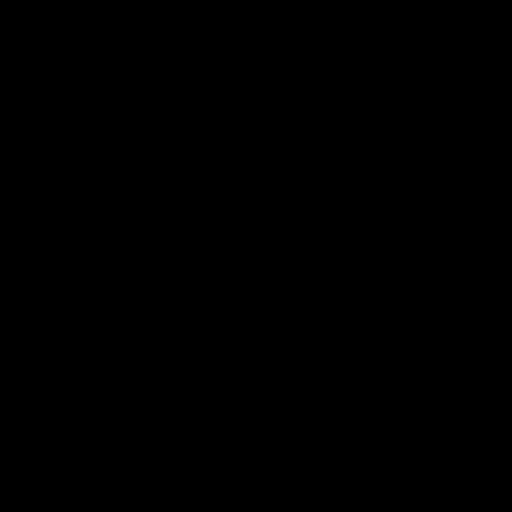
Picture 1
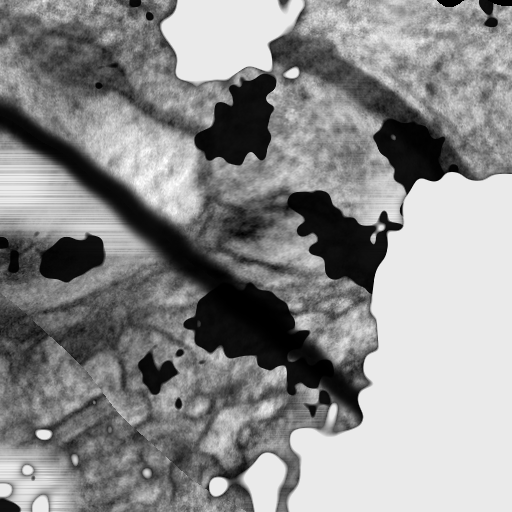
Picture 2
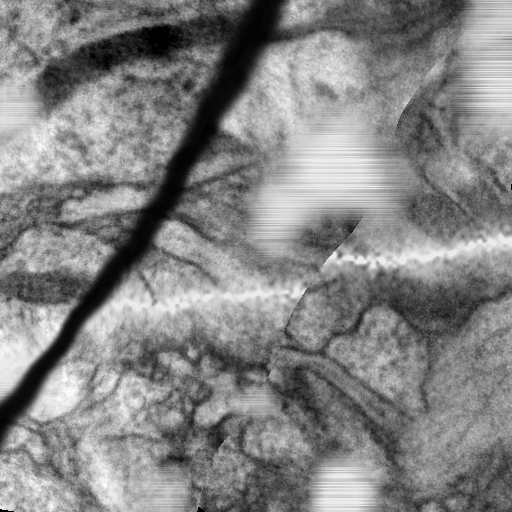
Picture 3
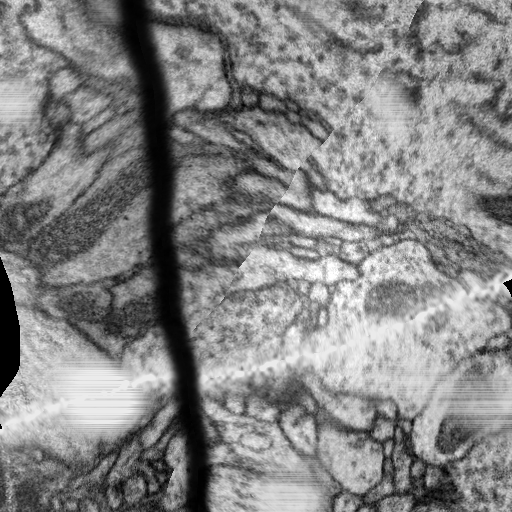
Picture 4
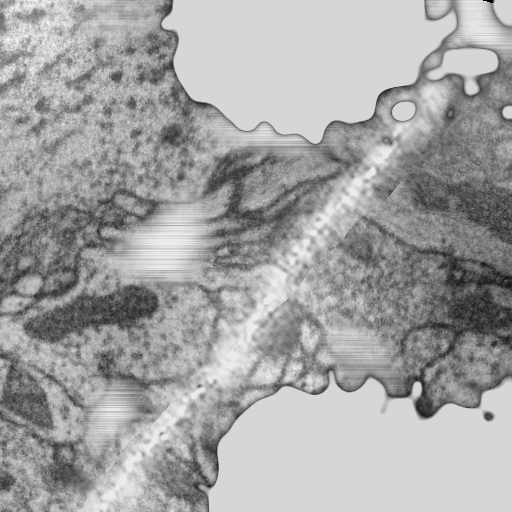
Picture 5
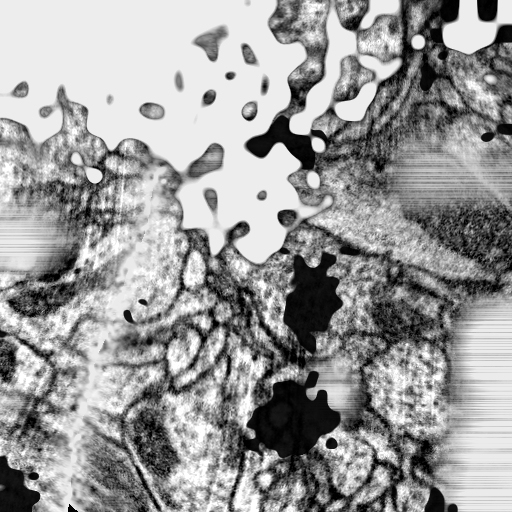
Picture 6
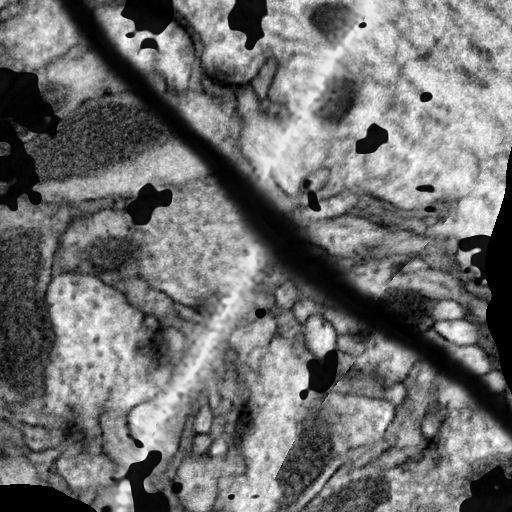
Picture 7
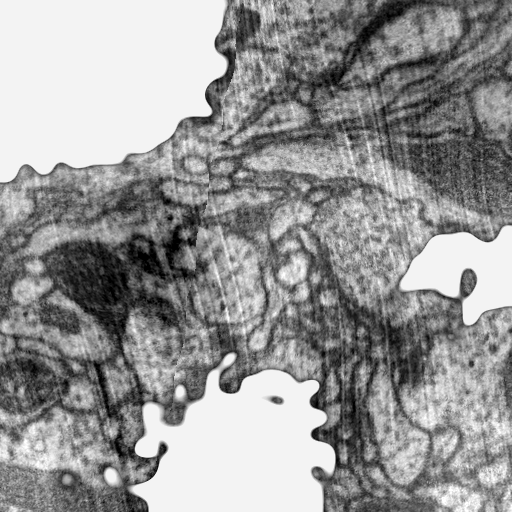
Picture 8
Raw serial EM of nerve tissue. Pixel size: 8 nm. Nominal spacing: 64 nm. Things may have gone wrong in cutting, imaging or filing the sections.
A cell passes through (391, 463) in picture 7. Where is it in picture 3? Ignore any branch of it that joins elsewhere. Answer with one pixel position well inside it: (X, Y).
(37, 446)

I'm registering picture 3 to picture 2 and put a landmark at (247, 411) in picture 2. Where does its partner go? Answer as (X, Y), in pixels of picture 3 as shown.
(197, 371)

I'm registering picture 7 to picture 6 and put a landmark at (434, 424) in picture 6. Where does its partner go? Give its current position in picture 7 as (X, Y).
(61, 381)

